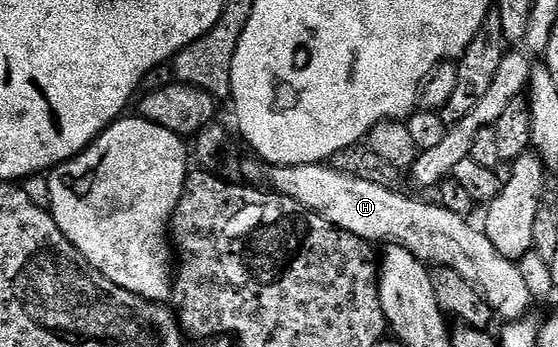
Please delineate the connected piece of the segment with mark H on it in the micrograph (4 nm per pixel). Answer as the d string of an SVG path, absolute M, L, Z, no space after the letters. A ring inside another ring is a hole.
M263 161L248 162L244 166L244 174L249 183L260 184L265 178L269 182L275 193L285 197L293 198L302 208L322 216L330 224L334 224L339 230L350 232L354 236L363 238L366 242L373 244L397 244L406 248L410 253L419 258L425 264L435 264L436 266L448 266L458 276L462 276L470 284L474 284L476 289L484 295L484 299L492 305L493 311L500 314L504 320L520 320L531 308L534 302L534 295L530 288L526 288L526 280L522 280L522 272L515 261L507 259L494 248L490 240L484 234L479 225L471 226L469 219L462 215L446 209L435 201L423 202L420 198L411 198L408 194L399 194L396 190L391 190L384 182L371 182L365 178L358 178L354 174L343 174L332 169L328 164L317 164L314 166L274 166L265 165Z

